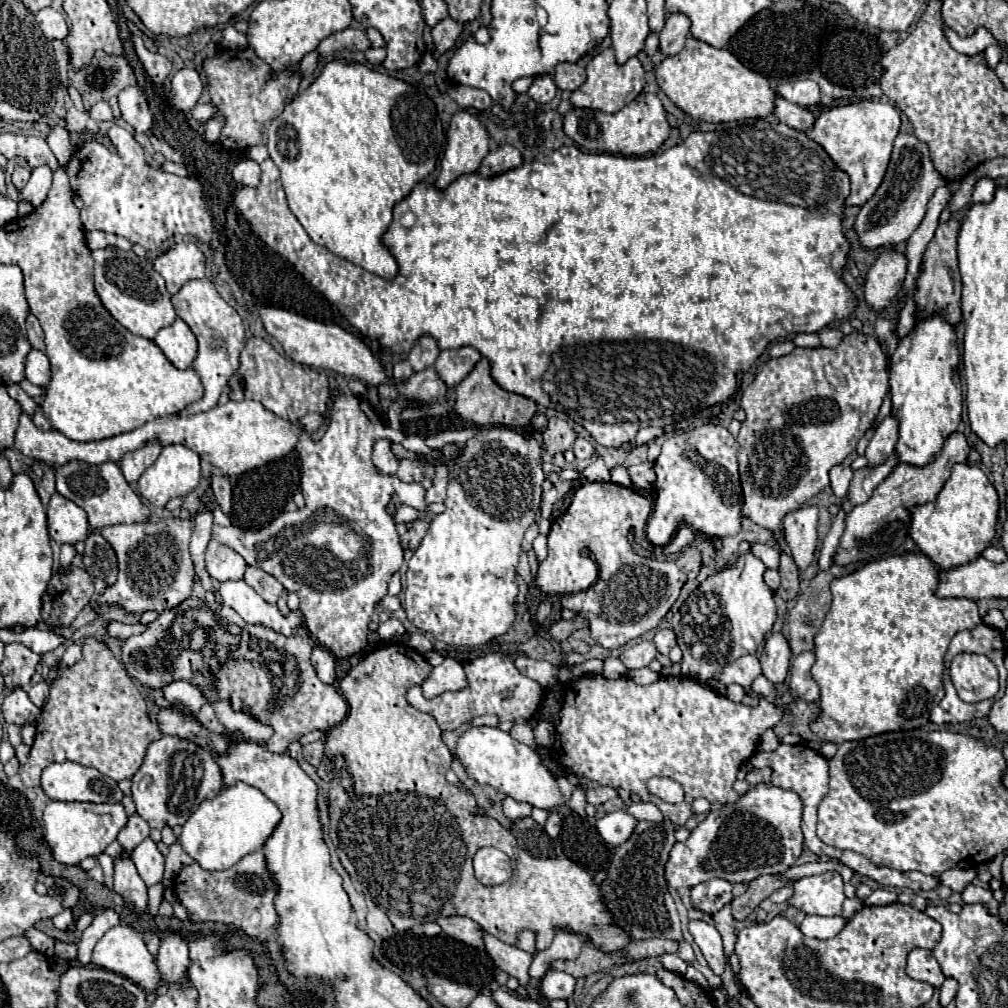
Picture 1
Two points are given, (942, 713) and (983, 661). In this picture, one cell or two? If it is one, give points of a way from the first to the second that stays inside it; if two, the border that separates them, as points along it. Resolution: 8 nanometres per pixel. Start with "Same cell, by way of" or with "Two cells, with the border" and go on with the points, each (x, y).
Two cells, with the border (948, 669), (948, 673), (950, 674), (954, 687), (956, 688), (957, 694), (959, 695), (959, 698), (963, 700), (963, 702), (976, 704), (994, 698)

